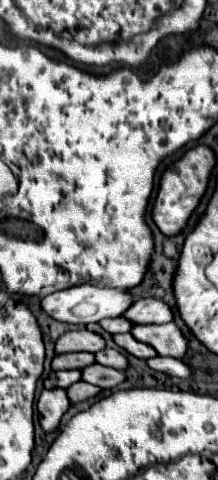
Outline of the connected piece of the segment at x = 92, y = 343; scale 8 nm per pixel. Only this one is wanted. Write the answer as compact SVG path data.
M78 330L78 332L66 332L56 340L56 354L64 352L92 352L96 354L98 350L104 348L102 336L88 332L88 330Z

